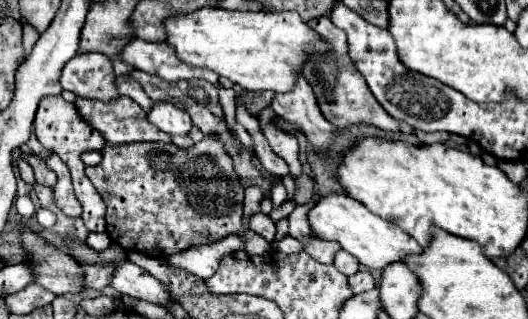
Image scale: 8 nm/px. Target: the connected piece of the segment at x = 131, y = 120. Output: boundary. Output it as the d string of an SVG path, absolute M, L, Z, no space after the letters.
M122 96L114 102L98 102L98 100L86 100L86 98L78 98L76 102L76 108L80 110L82 118L92 126L96 128L108 144L130 144L130 142L171 142L171 138L168 134L156 130L156 126L152 126L146 118L146 112L134 102L130 100L128 96Z

